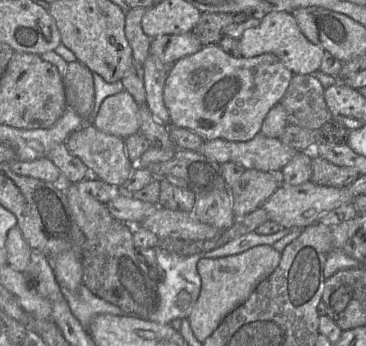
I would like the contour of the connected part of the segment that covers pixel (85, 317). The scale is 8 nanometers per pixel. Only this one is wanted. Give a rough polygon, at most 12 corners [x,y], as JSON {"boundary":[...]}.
{"boundary":[[83,284],[61,290],[71,313],[86,330],[99,314],[128,316]]}

